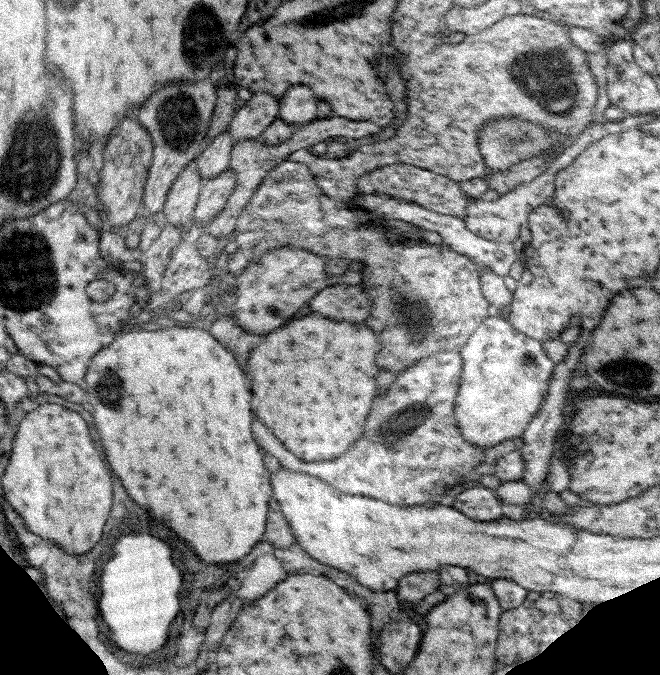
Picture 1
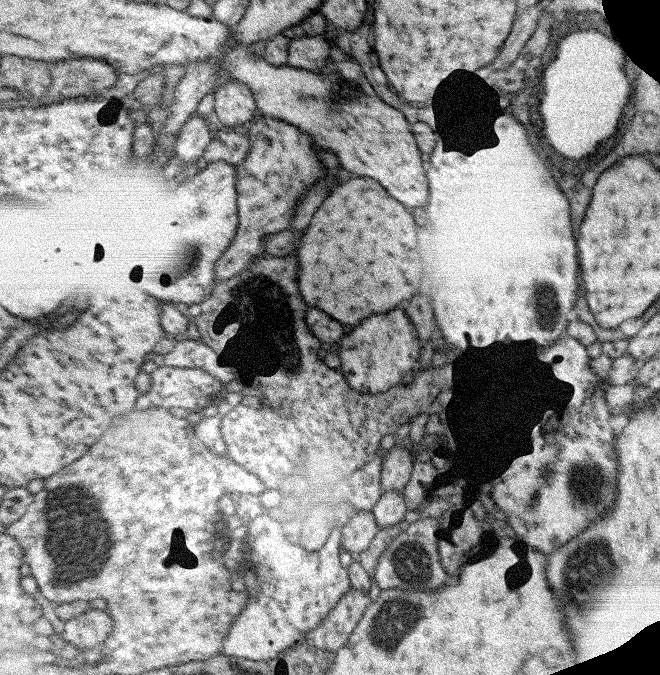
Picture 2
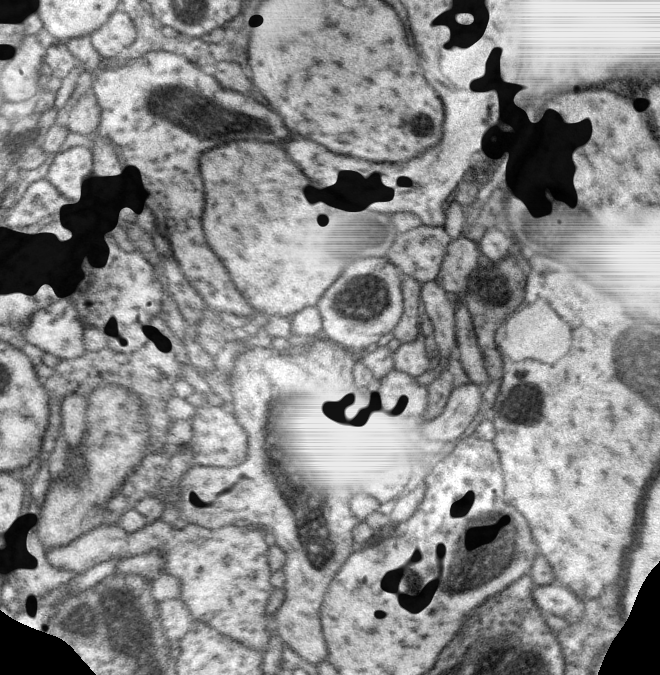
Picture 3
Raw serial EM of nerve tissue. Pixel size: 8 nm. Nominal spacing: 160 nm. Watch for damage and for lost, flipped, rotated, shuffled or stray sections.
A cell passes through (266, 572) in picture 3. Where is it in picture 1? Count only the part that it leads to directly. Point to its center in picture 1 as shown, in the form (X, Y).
(519, 69)

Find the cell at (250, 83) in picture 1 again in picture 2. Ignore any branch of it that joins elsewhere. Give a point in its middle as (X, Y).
(287, 594)

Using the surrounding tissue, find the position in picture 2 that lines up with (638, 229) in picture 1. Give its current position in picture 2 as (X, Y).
(32, 386)

